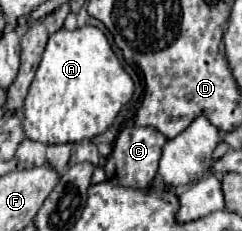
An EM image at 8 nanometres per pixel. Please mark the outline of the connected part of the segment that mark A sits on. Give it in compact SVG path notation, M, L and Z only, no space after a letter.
M95 26L57 30L25 98L25 136L43 144L81 142L103 134L133 96L133 80L119 64L107 36Z

